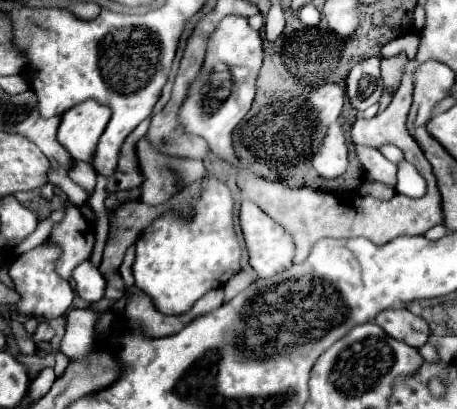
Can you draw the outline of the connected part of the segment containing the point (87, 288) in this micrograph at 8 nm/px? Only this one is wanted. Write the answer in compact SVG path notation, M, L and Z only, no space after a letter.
M83 261L83 265L77 265L77 269L73 269L73 279L77 283L79 297L85 299L87 303L95 303L103 297L105 281L97 267L91 265L89 261Z

